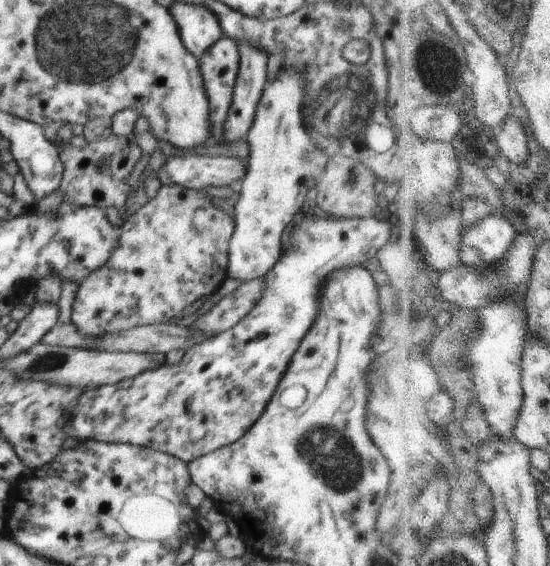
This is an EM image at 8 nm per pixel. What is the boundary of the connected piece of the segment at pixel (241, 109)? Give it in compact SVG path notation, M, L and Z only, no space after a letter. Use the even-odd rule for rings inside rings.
M237 42L240 50L240 68L232 92L232 106L228 114L228 122L224 126L224 138L228 142L236 142L244 138L250 124L254 122L254 114L260 104L266 80L267 61L269 56L256 46L248 46L246 42Z

